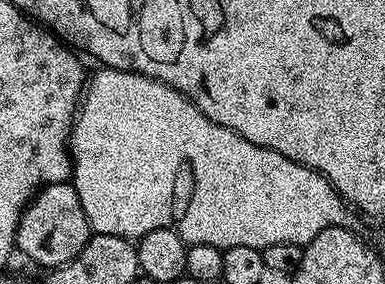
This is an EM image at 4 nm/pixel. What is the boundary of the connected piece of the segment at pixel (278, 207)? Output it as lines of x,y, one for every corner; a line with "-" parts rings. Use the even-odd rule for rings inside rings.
103,67
95,76
90,76
85,87
85,94
81,106
71,125
71,166
73,168
73,182
77,189
77,197
81,197
81,209
85,209
85,217
89,217
92,232
97,235
112,235
122,239
138,241
145,233
153,233
153,229
171,229
190,245
213,245
226,249
233,245
249,245
260,249
269,245
282,243
297,243
305,245
330,227
341,227
348,222
348,208
343,198
333,189
333,185
319,171
310,171
305,165
289,161
289,157
281,157
281,153
270,151
264,147
253,145
245,141
237,133
209,121
205,113
201,113
177,89
166,87
161,81
138,75
132,71
118,71
112,67

